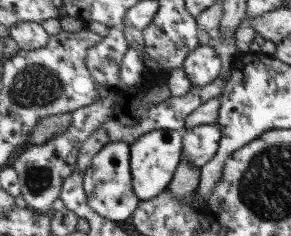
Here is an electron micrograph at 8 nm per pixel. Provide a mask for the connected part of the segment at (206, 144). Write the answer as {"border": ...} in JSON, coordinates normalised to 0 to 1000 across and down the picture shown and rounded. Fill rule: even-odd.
{"border":[[[684,530],[643,547],[629,576],[629,657],[656,699],[698,708],[742,665],[763,597],[759,538]]]}

